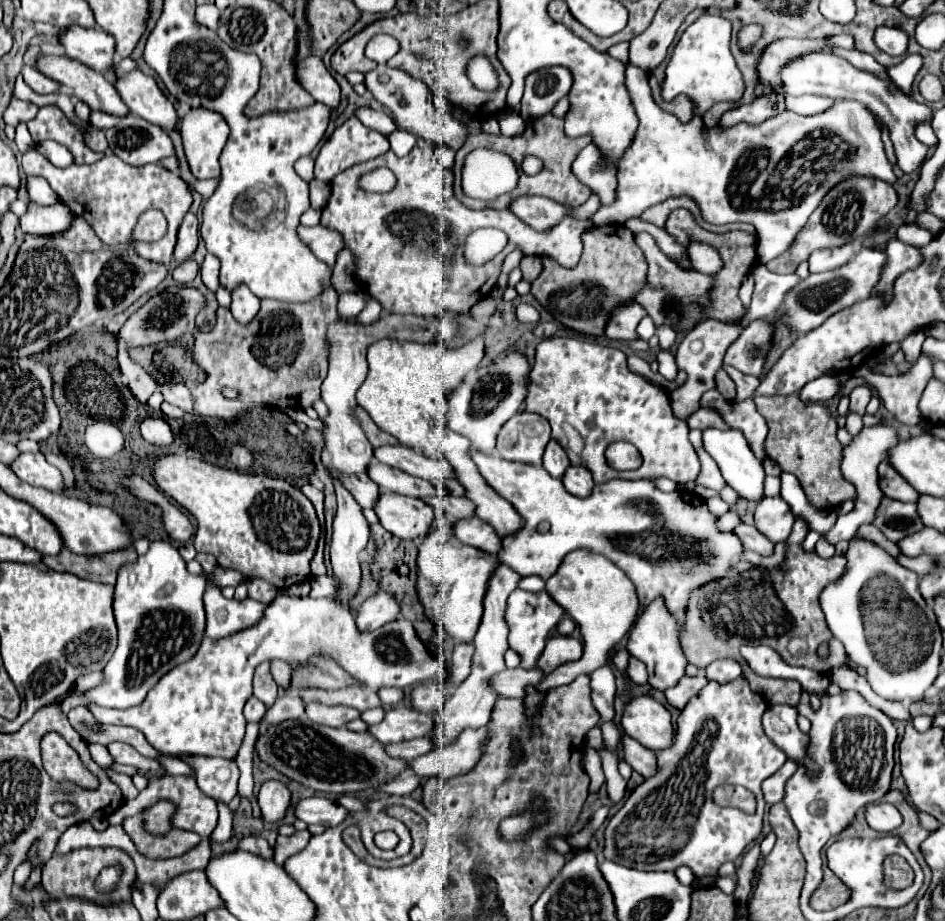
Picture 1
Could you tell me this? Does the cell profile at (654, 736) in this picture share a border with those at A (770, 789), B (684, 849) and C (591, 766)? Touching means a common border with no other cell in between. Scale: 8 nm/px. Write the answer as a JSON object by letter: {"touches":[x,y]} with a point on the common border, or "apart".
{"A":"apart","B":{"touches":[670,745]},"C":"apart"}

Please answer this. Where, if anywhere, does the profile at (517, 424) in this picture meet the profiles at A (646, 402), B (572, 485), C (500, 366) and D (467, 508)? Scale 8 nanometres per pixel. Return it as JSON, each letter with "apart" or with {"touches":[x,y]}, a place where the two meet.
{"A":{"touches":[545,419]},"B":"apart","C":{"touches":[499,431]},"D":"apart"}

